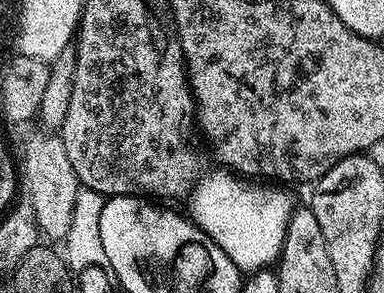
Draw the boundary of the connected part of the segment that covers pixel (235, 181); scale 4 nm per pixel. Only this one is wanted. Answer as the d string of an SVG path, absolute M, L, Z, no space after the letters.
M221 169L219 173L215 173L213 175L204 174L202 178L200 178L199 182L195 184L191 189L191 193L189 196L189 202L191 202L191 211L189 210L189 218L192 223L196 223L196 225L205 232L205 234L211 238L211 240L216 243L218 247L221 249L225 249L225 257L229 257L233 261L233 265L237 265L239 267L240 272L243 273L254 273L257 271L262 271L264 269L270 268L272 264L278 260L279 255L283 252L283 242L285 241L285 233L289 229L289 221L291 220L291 215L295 212L297 203L296 200L291 200L291 195L279 185L272 185L267 181L252 181L247 177L240 177L238 174L232 173L230 170Z

